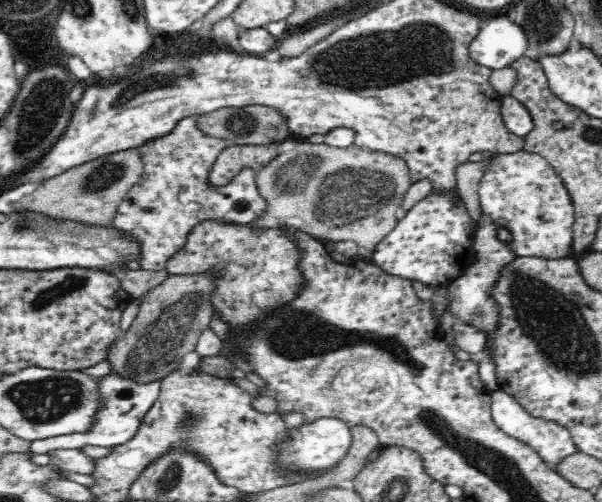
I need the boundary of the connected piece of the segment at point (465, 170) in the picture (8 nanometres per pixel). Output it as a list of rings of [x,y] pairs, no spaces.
[[[489,159],[479,162],[460,163],[454,171],[456,176],[456,189],[467,206],[468,213],[476,226],[478,217],[483,209],[479,200],[479,183],[486,171],[486,163]]]

